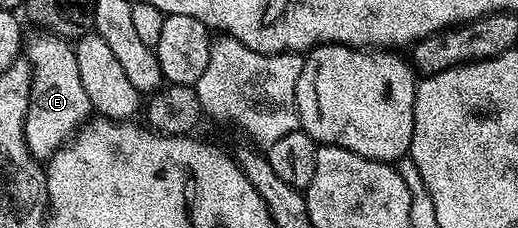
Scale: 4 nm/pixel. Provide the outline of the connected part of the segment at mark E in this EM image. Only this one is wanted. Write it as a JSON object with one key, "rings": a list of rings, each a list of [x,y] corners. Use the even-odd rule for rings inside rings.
{"rings":[[[46,30],[39,33],[31,40],[29,37],[24,44],[25,59],[34,68],[24,134],[30,155],[39,162],[46,162],[86,123],[92,109],[88,94],[84,94],[84,82],[80,82],[80,70],[76,67],[71,41]]]}

